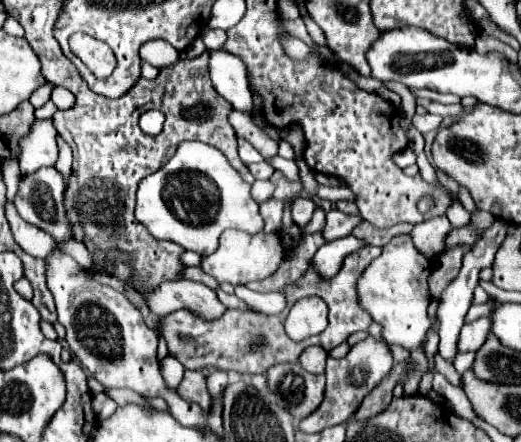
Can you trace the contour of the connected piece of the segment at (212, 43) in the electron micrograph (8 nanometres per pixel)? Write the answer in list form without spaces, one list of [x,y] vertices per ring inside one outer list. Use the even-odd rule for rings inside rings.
[[[209,29],[209,31],[205,33],[203,41],[205,41],[207,49],[221,49],[223,43],[227,41],[227,35],[225,35],[225,31],[221,31],[221,29]]]

